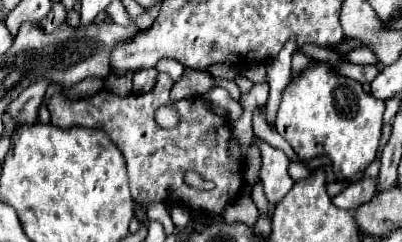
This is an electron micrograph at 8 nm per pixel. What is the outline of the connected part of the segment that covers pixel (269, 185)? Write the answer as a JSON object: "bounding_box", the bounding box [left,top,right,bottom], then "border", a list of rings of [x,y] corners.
{"bounding_box":[251,135,295,207],"border":[[[257,135],[251,139],[251,145],[259,147],[261,151],[261,181],[263,181],[269,205],[273,207],[289,193],[289,189],[295,183],[287,171],[291,161],[281,149],[271,147],[267,141],[263,141]]]}

